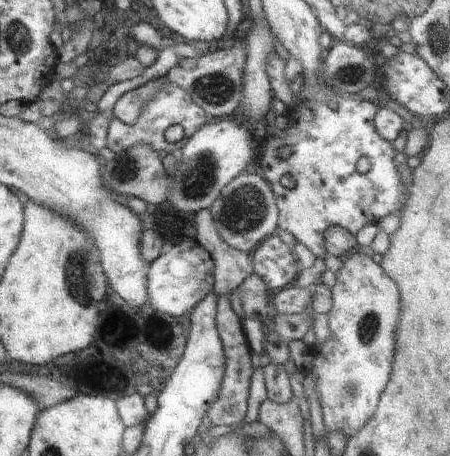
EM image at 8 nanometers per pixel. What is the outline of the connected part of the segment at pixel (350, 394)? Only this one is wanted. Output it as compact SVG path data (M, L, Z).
M355 250L336 272L336 282L332 290L332 307L328 312L331 338L317 351L318 360L313 361L311 372L319 393L325 428L329 433L341 432L347 438L357 434L361 426L375 414L379 394L385 390L391 376L391 362L395 356L395 330L401 314L401 296L397 284L383 272L379 259L369 257Z

